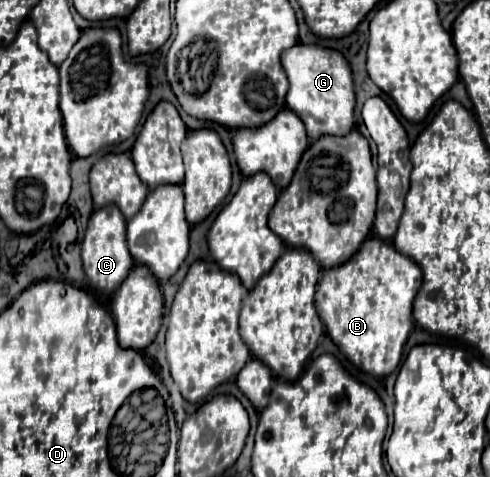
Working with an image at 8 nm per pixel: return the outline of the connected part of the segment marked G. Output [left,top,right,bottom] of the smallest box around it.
[282,44,354,140]

